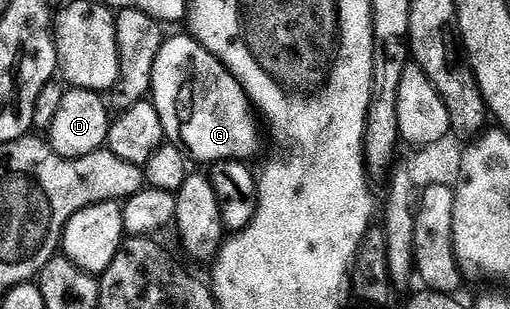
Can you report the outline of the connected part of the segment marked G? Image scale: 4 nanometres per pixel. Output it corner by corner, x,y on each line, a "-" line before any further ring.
186,32
179,38
167,37
154,61
150,89
154,107
160,116
162,133
171,143
181,147
193,161
195,158
198,162
213,164
251,160
250,158
257,156
258,149
262,146
262,134
258,131
259,115
252,112
252,103
237,78
229,72
223,73
223,70
221,60
203,48
197,38

